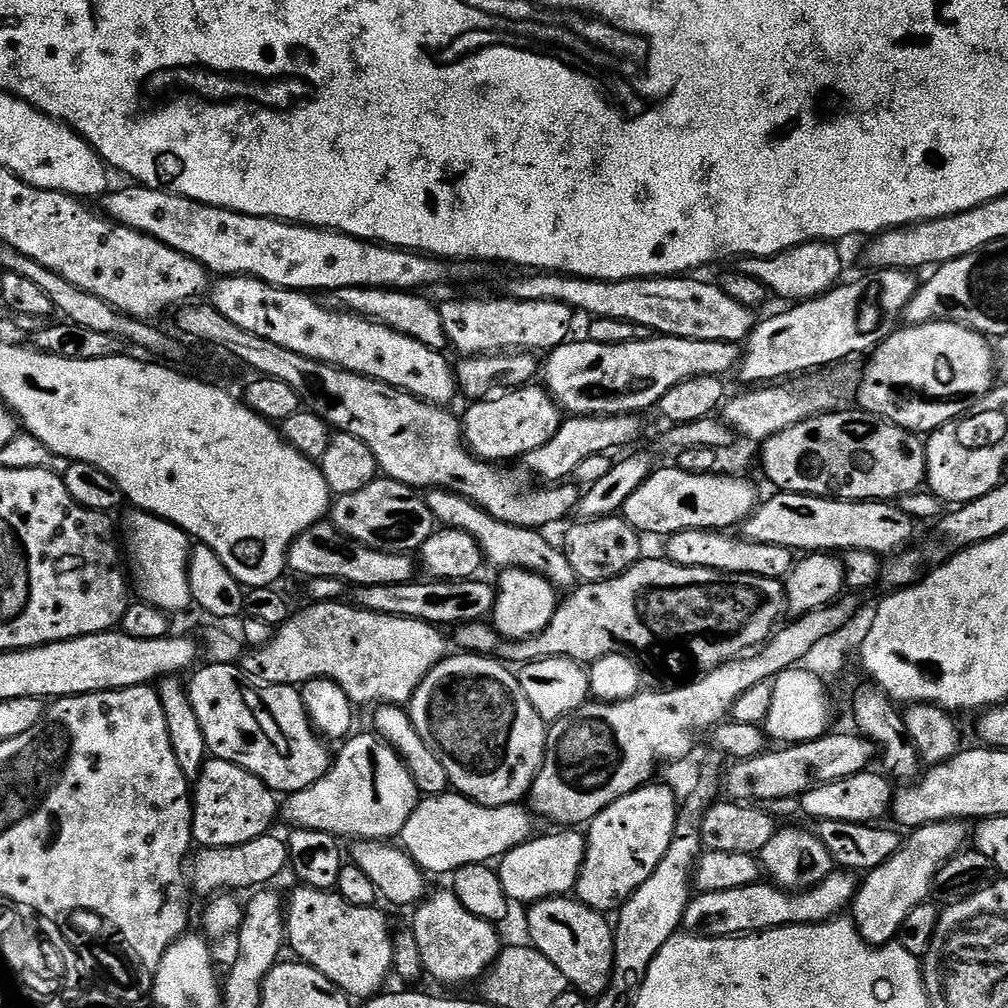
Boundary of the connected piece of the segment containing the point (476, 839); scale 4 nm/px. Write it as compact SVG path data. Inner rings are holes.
M447 792L423 797L400 835L406 853L426 874L451 875L462 866L489 863L532 838L533 813L522 804L482 807L467 796Z

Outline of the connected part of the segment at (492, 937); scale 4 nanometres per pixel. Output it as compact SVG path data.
M451 890L425 895L413 912L410 931L418 938L422 966L429 977L432 975L440 984L468 984L491 969L502 947L497 925L470 914Z

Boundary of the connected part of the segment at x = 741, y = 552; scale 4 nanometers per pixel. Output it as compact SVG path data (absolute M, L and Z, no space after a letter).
M709 529L677 532L667 541L667 559L691 568L716 569L724 573L754 574L774 579L785 579L795 564L793 549L773 544L758 544L742 538Z

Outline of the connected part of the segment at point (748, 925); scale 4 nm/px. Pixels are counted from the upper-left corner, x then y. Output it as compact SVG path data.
M834 870L818 886L808 888L804 892L789 892L773 886L768 882L757 882L741 888L727 888L721 892L702 892L693 895L688 901L688 909L684 915L683 931L690 936L706 938L722 938L723 936L747 936L749 932L765 932L768 928L781 928L787 924L821 924L841 915L840 912L851 905L856 897L858 880L847 870Z

